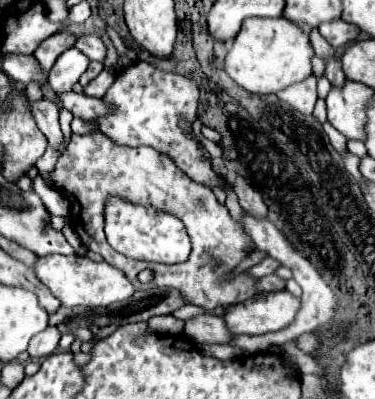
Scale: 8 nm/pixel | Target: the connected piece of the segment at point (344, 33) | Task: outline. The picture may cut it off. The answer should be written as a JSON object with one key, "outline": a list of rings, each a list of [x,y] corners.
{"outline":[[[334,19],[328,23],[322,23],[320,27],[320,35],[334,47],[334,49],[342,49],[344,45],[352,43],[358,37],[358,27],[346,23],[344,19]]]}

